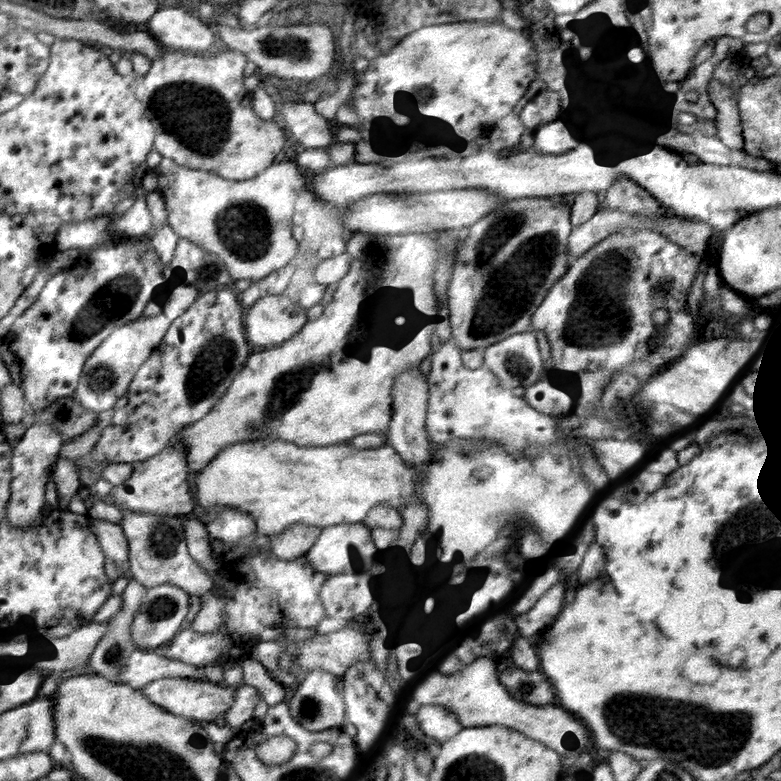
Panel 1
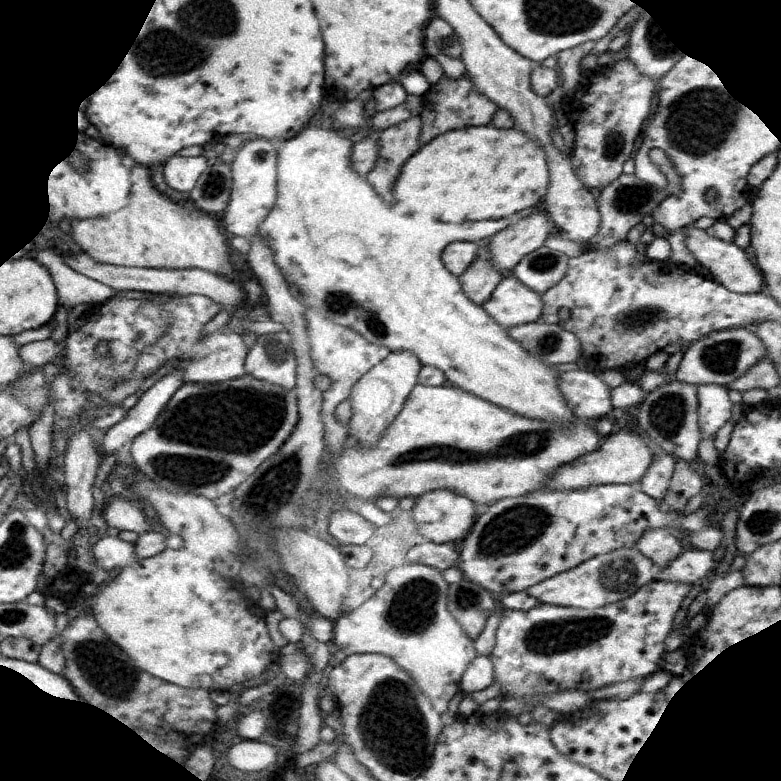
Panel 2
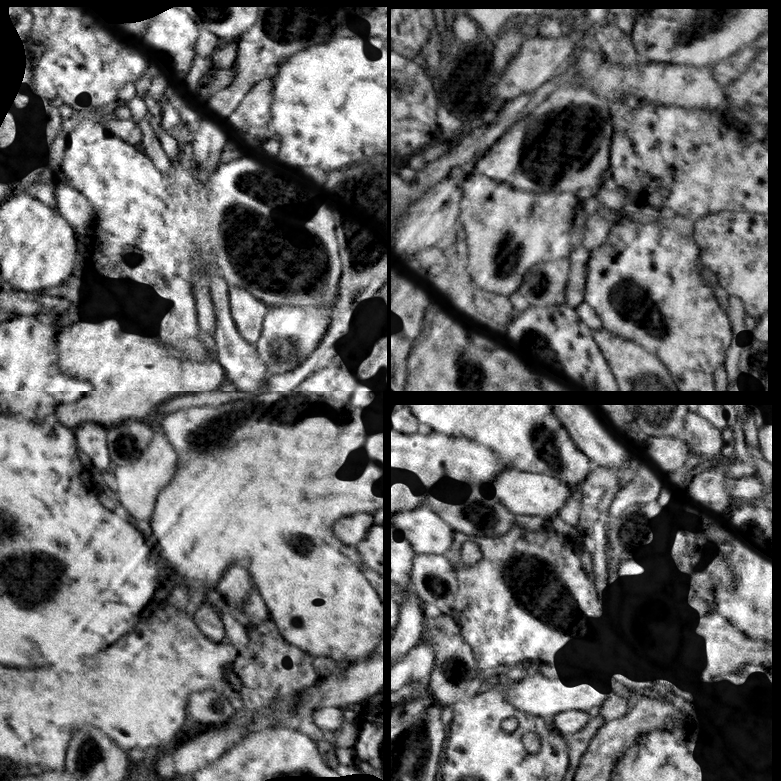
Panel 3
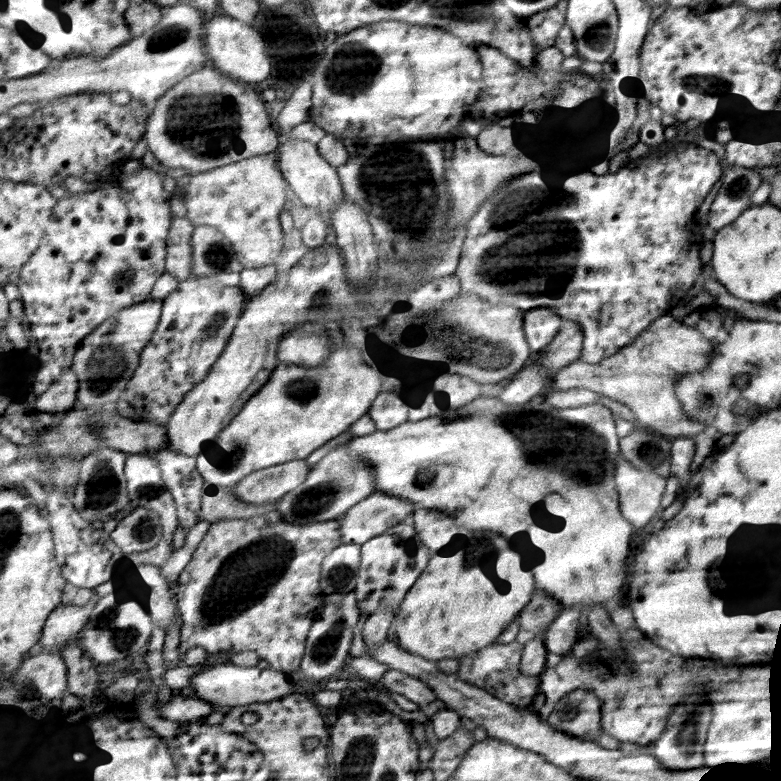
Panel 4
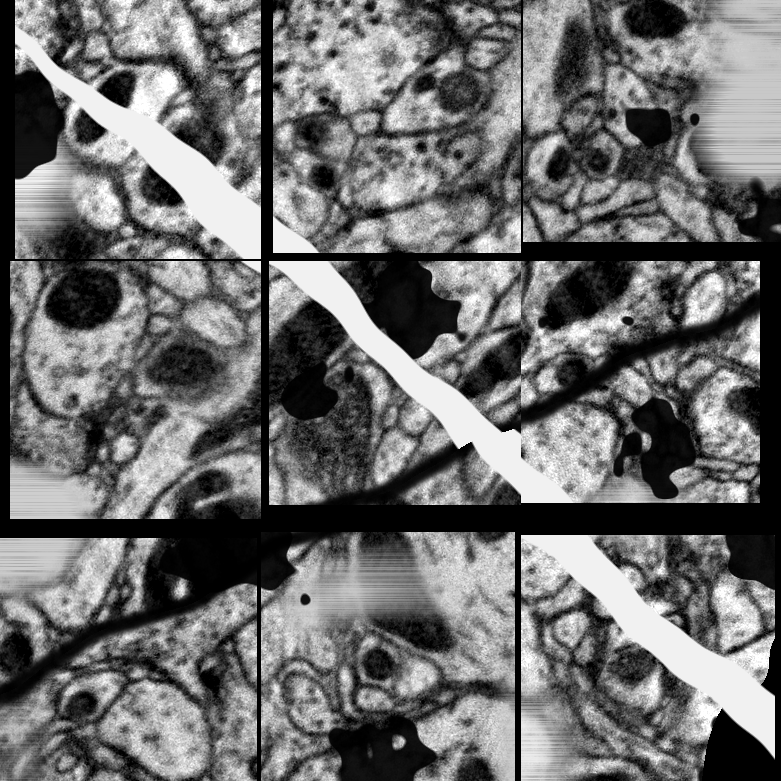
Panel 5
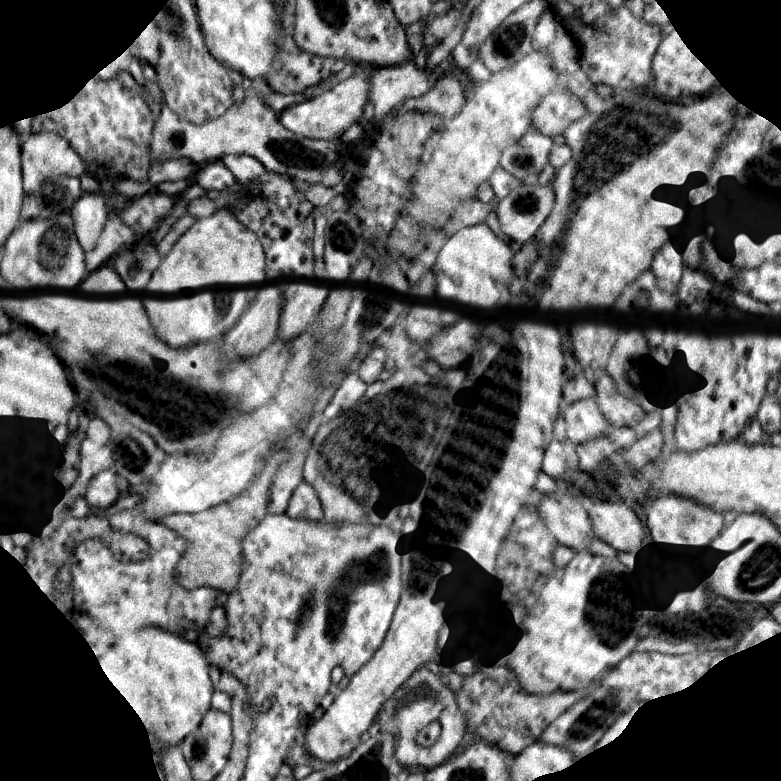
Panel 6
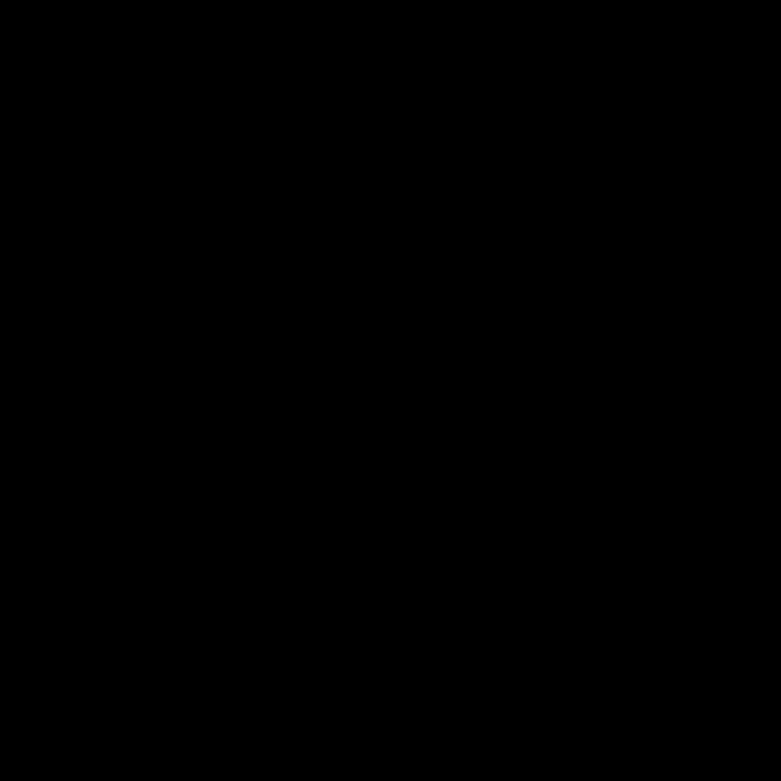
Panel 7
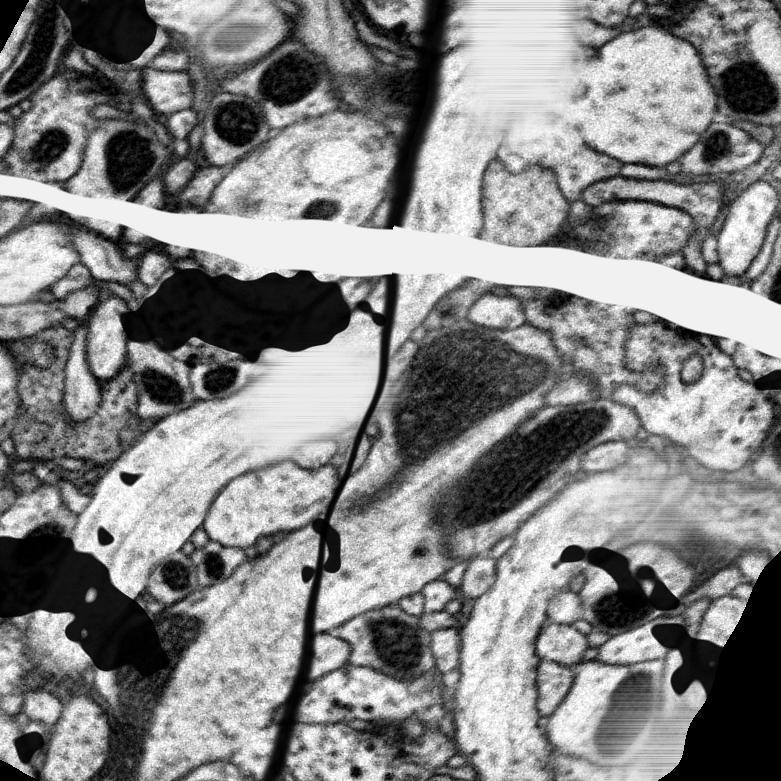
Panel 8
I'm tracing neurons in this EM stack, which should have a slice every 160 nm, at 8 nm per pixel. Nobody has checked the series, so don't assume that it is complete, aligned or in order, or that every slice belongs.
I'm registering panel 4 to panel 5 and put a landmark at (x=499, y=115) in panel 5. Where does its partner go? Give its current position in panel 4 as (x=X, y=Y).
(x=120, y=408)

